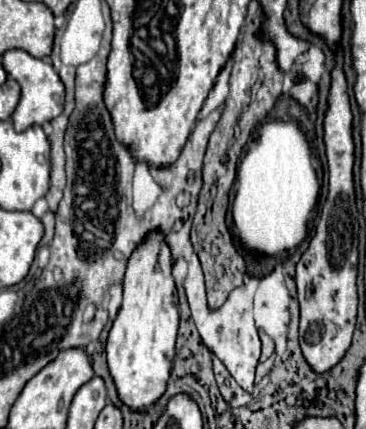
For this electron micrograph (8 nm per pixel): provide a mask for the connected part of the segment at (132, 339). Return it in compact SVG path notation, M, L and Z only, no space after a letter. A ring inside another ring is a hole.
M149 233L127 263L123 305L107 339L107 365L119 399L135 413L147 413L165 393L179 327L177 289L171 275L171 253L161 233Z

